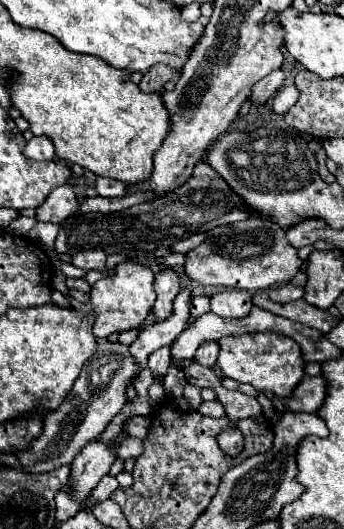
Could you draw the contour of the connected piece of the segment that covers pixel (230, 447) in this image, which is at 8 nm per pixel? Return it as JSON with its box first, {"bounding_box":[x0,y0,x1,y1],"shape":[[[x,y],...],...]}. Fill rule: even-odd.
{"bounding_box":[219,429,239,457],"shape":[[[223,429],[221,435],[219,435],[219,445],[221,445],[221,449],[227,455],[235,457],[239,453],[239,431],[235,431],[235,429]]]}

